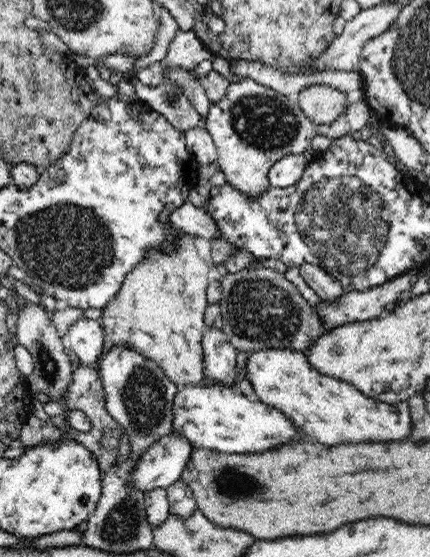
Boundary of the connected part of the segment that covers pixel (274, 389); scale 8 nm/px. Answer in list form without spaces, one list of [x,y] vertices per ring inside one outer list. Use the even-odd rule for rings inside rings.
[[[259,350],[249,352],[248,377],[253,384],[254,396],[263,404],[280,410],[301,435],[309,440],[315,440],[327,446],[337,444],[357,444],[357,442],[385,442],[389,440],[409,440],[413,432],[413,417],[409,401],[395,404],[378,401],[363,394],[352,384],[323,376],[313,370],[306,361],[303,351],[299,350]]]

